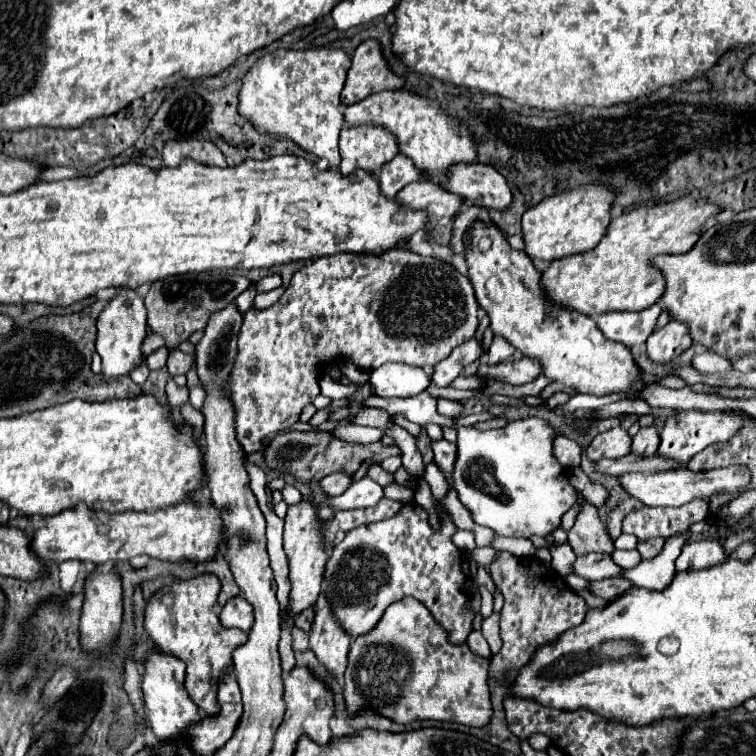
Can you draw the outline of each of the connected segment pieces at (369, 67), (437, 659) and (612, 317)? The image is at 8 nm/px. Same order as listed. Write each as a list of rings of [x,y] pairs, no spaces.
[[[366,40],[356,48],[352,56],[352,66],[348,70],[346,84],[342,90],[342,104],[350,106],[374,92],[400,90],[402,86],[404,80],[388,68],[378,42]]]
[[[404,598],[388,606],[372,634],[358,636],[352,642],[348,654],[348,670],[344,676],[346,706],[350,714],[360,708],[370,708],[398,724],[408,724],[412,720],[452,720],[466,726],[484,726],[492,716],[488,666],[490,662],[472,654],[466,644],[448,644],[446,630],[434,620],[428,608],[422,606],[416,598]]]
[[[652,304],[648,310],[640,310],[636,314],[604,314],[596,320],[596,324],[604,338],[632,348],[646,342],[646,338],[654,332],[658,314],[660,306]]]

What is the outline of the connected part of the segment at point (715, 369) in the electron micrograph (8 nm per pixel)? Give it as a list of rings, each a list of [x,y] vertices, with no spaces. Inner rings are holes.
[[[710,350],[696,354],[692,360],[692,366],[696,370],[700,370],[702,374],[718,374],[718,372],[732,372],[734,370],[730,366],[730,360],[724,360],[718,354],[712,354]]]

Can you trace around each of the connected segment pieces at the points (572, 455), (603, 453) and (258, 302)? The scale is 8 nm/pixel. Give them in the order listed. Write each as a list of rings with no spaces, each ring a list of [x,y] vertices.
[[[556,436],[554,438],[554,456],[558,458],[560,466],[564,468],[574,468],[580,466],[580,456],[582,456],[582,448],[578,446],[578,442],[570,440],[570,438],[562,438]]]
[[[612,428],[602,434],[598,434],[584,450],[588,460],[600,460],[600,458],[620,458],[630,452],[630,436],[626,430]]]
[[[280,286],[280,288],[272,290],[272,292],[258,294],[258,296],[256,296],[256,300],[254,300],[254,308],[258,308],[258,310],[270,308],[270,306],[274,306],[274,302],[278,302],[278,300],[280,300],[280,296],[282,296],[282,294],[284,294],[284,286]]]

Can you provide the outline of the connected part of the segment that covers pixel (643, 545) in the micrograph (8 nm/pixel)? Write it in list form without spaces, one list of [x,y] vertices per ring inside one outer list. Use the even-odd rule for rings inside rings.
[[[652,538],[652,540],[648,540],[648,542],[640,542],[640,544],[638,544],[638,552],[640,552],[642,560],[650,560],[650,558],[654,558],[656,554],[660,554],[662,546],[664,546],[664,538]]]

